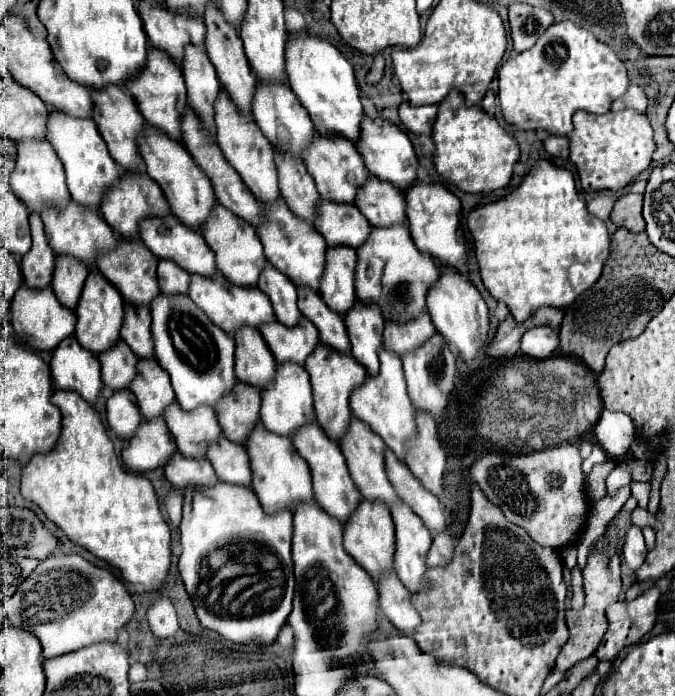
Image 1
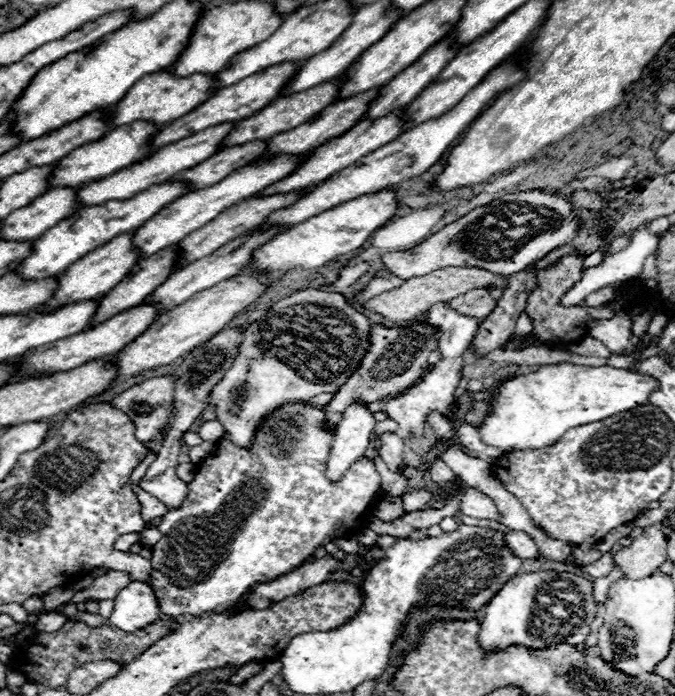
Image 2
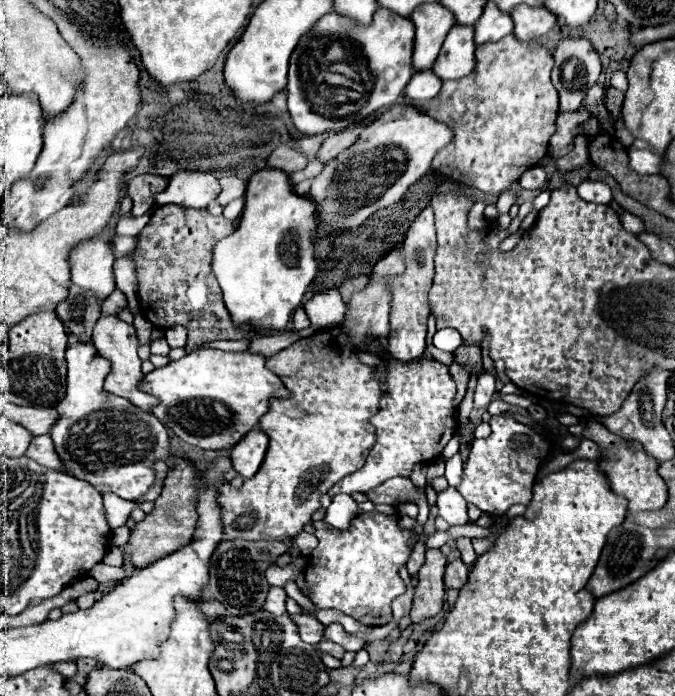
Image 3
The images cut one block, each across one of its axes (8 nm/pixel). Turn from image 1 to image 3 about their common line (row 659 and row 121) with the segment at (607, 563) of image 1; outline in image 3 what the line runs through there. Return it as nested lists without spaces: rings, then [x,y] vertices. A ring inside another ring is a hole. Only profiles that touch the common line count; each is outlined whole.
[[[582,106],[576,112],[568,112],[568,114],[558,114],[558,130],[556,134],[550,138],[550,148],[552,150],[562,150],[566,146],[572,144],[572,140],[580,134],[580,128],[586,120],[590,120],[592,114]]]

